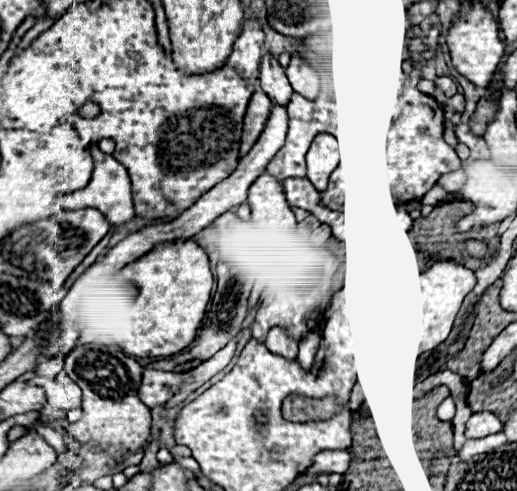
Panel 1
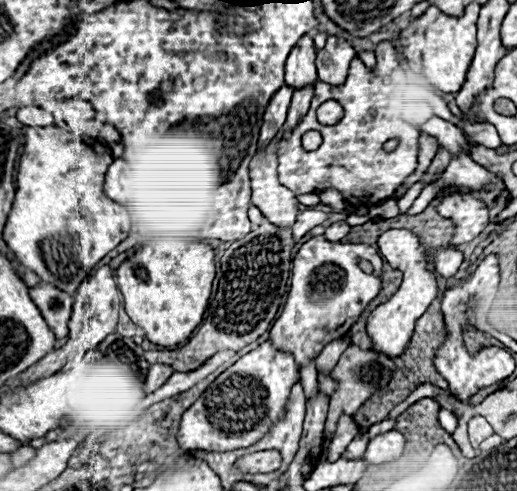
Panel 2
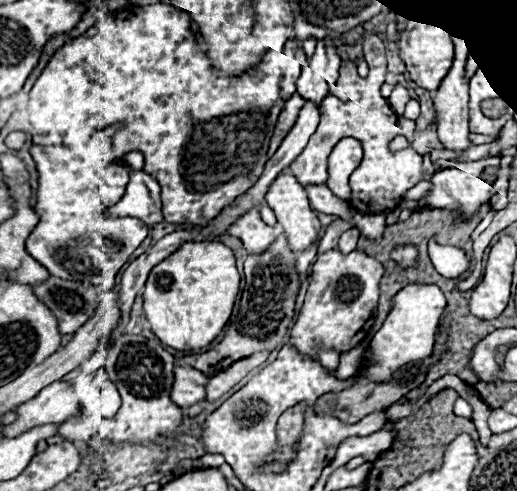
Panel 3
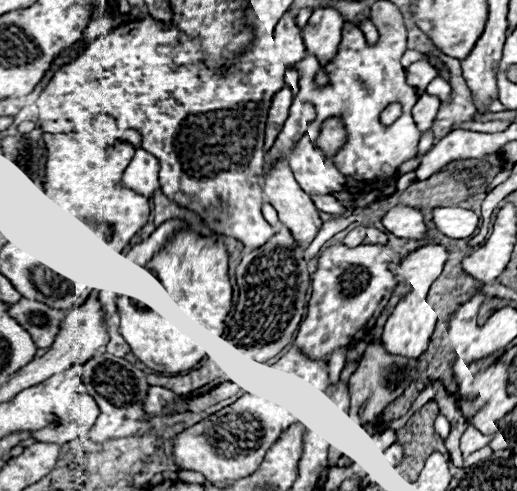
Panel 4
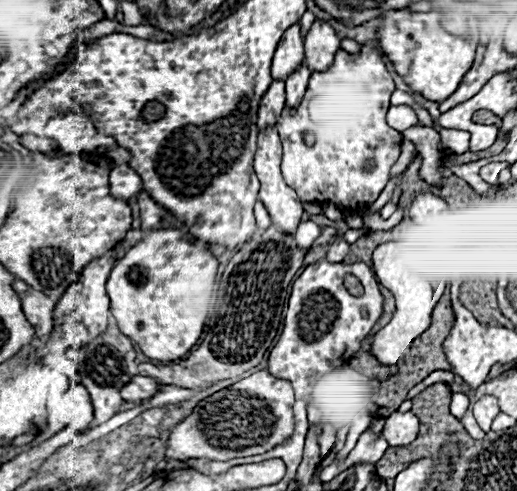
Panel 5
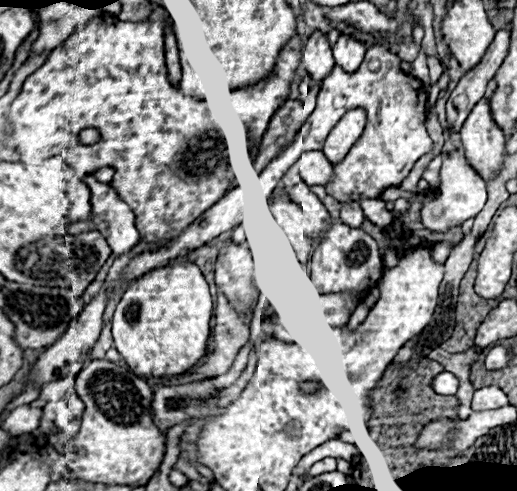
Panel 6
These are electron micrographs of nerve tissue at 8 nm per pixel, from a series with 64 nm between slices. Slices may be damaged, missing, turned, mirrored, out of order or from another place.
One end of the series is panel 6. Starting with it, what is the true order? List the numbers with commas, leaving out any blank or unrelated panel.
6, 1, 3, 4, 2, 5

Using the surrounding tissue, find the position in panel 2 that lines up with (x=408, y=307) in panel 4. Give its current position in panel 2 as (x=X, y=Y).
(x=384, y=311)

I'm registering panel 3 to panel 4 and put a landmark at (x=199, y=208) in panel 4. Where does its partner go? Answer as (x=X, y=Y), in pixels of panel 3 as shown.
(x=200, y=221)

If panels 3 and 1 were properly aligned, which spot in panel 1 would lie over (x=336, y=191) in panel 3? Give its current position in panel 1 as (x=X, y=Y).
(x=318, y=188)

